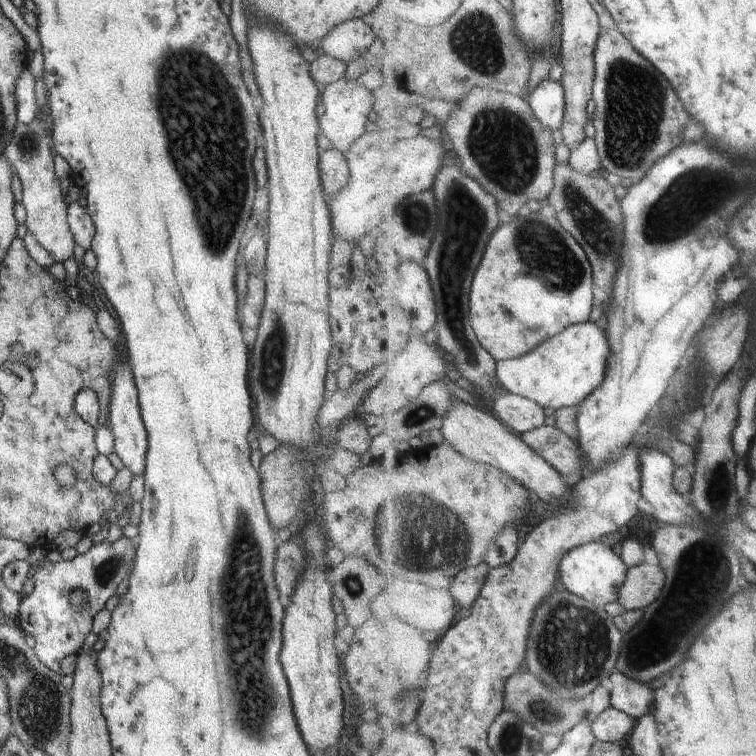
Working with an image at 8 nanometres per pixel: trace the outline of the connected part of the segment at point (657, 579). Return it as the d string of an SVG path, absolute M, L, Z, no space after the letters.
M644 563L629 570L629 579L621 590L620 603L628 610L647 609L654 604L667 583L667 574L659 565Z

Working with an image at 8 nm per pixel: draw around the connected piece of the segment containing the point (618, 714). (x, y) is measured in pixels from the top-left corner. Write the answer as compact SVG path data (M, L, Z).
M610 706L592 724L593 734L601 741L627 743L637 724L633 716Z

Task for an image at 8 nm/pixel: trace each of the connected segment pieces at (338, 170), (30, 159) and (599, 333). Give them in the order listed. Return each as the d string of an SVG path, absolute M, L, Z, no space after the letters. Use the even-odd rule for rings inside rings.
M336 149L319 152L318 170L326 195L337 194L349 179L349 166L345 156Z
M40 109L39 114L30 121L30 124L16 123L3 155L22 183L21 203L26 211L26 228L34 234L39 244L50 252L55 262L63 263L74 256L75 240L67 221L69 201L67 196L62 195L60 183L54 174L50 146L52 146L50 132L46 128L46 118L42 116L42 109Z
M598 322L576 323L529 355L498 361L498 376L507 392L532 399L544 408L579 407L604 384L610 355L608 336Z

